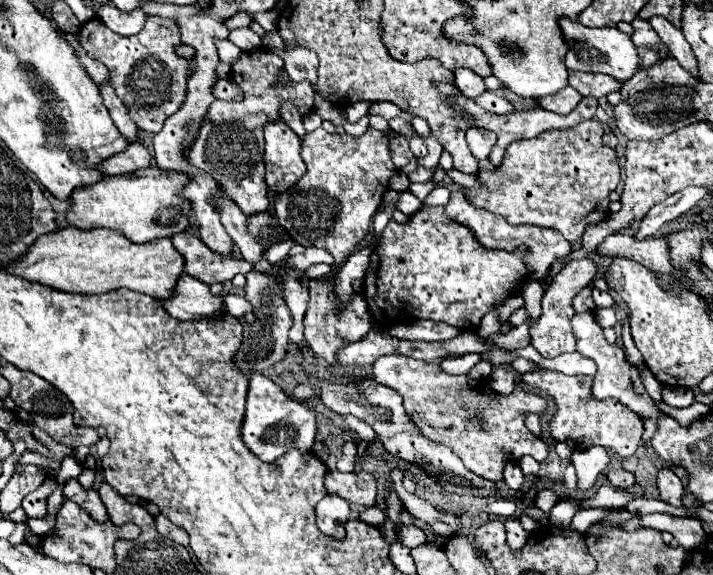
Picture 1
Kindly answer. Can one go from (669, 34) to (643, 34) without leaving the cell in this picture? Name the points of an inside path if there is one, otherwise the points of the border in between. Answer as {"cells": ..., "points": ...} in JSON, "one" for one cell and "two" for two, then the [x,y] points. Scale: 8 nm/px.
{"cells":"two","points":[[648,20],[650,26],[660,37],[660,40],[668,47],[669,57]]}

